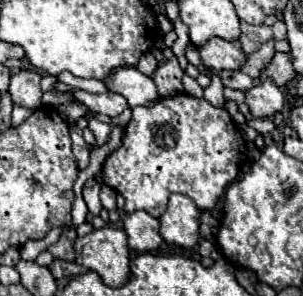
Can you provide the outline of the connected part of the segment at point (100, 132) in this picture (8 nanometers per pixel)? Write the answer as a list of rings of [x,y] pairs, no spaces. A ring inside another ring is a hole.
[[[90,120],[90,128],[94,130],[94,134],[96,134],[96,142],[98,142],[98,146],[104,146],[108,140],[110,140],[110,132],[112,132],[112,126],[108,124],[100,124],[98,120]]]

